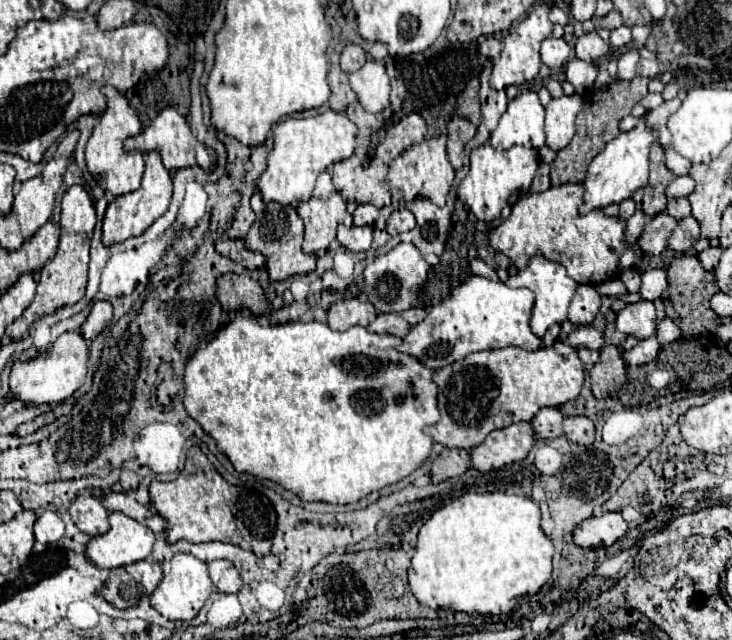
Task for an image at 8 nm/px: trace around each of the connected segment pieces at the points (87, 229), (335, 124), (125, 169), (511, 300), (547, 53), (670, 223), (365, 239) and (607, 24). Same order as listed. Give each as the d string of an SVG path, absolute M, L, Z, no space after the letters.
M73 185L67 189L63 201L61 201L61 221L59 221L59 249L57 255L39 271L39 283L37 283L37 293L33 303L25 309L25 313L13 321L7 327L7 337L13 341L25 339L29 335L29 327L37 317L51 315L59 307L65 305L75 305L83 295L85 295L85 285L87 285L87 265L89 265L89 241L93 235L95 227L95 205L87 191L81 185Z
M327 109L315 117L287 117L273 127L273 149L269 151L267 171L259 177L257 189L265 203L277 201L281 205L293 205L307 201L315 187L315 179L331 163L349 159L355 149L357 125L347 119L345 113Z
M105 85L101 91L107 99L107 111L103 115L99 115L99 121L95 123L93 135L85 149L85 163L87 163L87 169L93 175L95 183L101 189L105 189L113 195L125 195L125 193L135 191L141 185L141 177L143 177L143 169L145 169L143 153L139 153L139 151L125 153L123 151L125 139L135 137L141 131L141 121L139 121L137 113L129 107L123 93L117 93L117 89L113 89L111 85Z
M469 277L463 285L455 287L451 295L437 303L429 315L411 329L399 349L417 357L431 369L441 369L453 361L465 359L469 353L501 347L523 347L537 351L541 339L531 331L529 319L535 297L529 289L511 289L505 283L489 281L485 277Z
M549 37L541 43L541 61L549 69L561 69L567 63L569 53L571 53L571 47L563 39Z
M667 211L657 213L655 217L647 219L645 231L639 237L639 245L645 255L659 255L667 247L667 239L671 237L673 229L677 227L677 219L671 217Z
M339 225L337 229L337 241L347 247L349 251L367 251L371 247L371 227L343 227Z
M609 11L605 17L601 17L601 21L599 21L599 27L603 27L603 29L617 29L617 27L621 27L623 25L623 19L621 19L621 15L617 13L617 11Z

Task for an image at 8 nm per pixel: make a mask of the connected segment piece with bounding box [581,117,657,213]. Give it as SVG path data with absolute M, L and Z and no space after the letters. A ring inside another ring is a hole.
M641 117L631 131L623 131L615 139L611 139L587 169L585 177L587 191L583 197L585 203L581 207L581 213L603 209L611 203L621 203L623 199L629 199L637 189L645 187L645 181L649 179L649 147L655 143L657 143L657 131L647 127L645 117Z

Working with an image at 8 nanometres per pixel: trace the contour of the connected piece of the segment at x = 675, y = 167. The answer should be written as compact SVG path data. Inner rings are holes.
M671 147L665 149L665 157L667 157L667 167L675 173L675 175L687 175L691 169L691 161L681 157L679 153L675 153Z

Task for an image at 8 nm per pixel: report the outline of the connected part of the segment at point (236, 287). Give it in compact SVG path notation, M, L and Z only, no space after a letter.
M227 273L217 279L217 299L225 311L235 313L237 309L249 309L253 315L263 315L267 301L259 281L245 275Z

